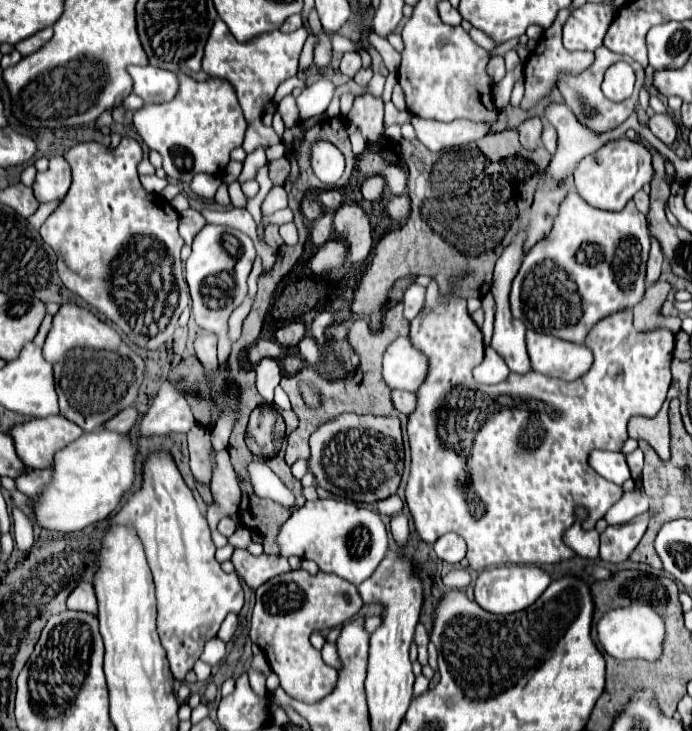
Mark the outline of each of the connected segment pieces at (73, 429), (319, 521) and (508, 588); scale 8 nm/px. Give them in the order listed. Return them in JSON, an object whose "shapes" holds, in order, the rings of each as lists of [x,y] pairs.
{"shapes":[[[[61,415],[29,419],[27,423],[19,423],[9,429],[19,459],[31,469],[51,467],[53,455],[75,441],[81,433],[81,427]]],[[[315,499],[315,501],[307,501],[301,509],[295,509],[291,513],[291,517],[279,527],[277,543],[279,543],[281,557],[297,555],[299,559],[313,559],[323,573],[333,573],[353,585],[359,585],[369,575],[373,575],[373,571],[377,569],[377,565],[385,557],[387,529],[383,525],[379,513],[373,509],[359,507],[359,505],[347,503],[347,501],[337,501],[337,499]]],[[[511,565],[511,567],[485,569],[477,577],[473,591],[475,591],[475,601],[485,611],[495,613],[495,615],[511,615],[511,613],[517,613],[517,611],[533,605],[533,601],[549,587],[549,583],[551,583],[551,575],[549,575],[549,571],[545,571],[541,567]]]]}

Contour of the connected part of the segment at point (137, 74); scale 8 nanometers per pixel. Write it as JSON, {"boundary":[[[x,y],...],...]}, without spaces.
{"boundary":[[[151,65],[129,67],[129,75],[133,79],[133,91],[147,105],[171,101],[177,93],[177,87],[179,87],[175,73],[159,69],[159,67],[151,67]]]}

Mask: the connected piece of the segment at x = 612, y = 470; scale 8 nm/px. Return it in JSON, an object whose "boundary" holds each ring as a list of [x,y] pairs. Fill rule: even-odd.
{"boundary":[[[591,451],[589,453],[589,465],[607,481],[615,485],[623,485],[631,473],[625,461],[623,453],[611,453],[611,451]]]}

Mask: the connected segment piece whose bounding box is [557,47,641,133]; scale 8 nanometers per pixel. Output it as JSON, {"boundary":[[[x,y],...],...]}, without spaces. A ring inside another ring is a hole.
{"boundary":[[[599,47],[599,49],[595,51],[595,61],[593,61],[591,67],[587,67],[583,73],[573,75],[573,77],[571,77],[571,75],[561,75],[561,79],[559,79],[559,83],[557,83],[557,87],[559,87],[559,91],[561,91],[563,99],[565,99],[565,105],[577,115],[577,119],[579,119],[581,123],[585,123],[589,129],[593,129],[593,131],[597,131],[597,133],[605,133],[605,131],[609,131],[609,129],[621,125],[621,123],[633,113],[633,107],[635,107],[635,103],[637,103],[637,95],[639,95],[639,87],[641,87],[639,83],[637,83],[635,93],[633,93],[629,99],[619,101],[619,103],[609,101],[609,99],[603,95],[603,91],[601,91],[603,73],[607,71],[607,67],[611,67],[611,65],[617,63],[617,61],[635,63],[633,59],[629,59],[629,57],[625,57],[625,55],[613,53],[613,51],[605,49],[605,47]]]}

